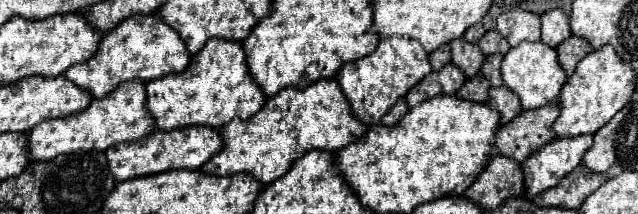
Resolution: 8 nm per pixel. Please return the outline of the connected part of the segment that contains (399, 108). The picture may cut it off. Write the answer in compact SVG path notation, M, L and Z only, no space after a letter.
M400 98L386 114L384 114L384 118L382 118L382 124L386 124L386 126L392 126L392 124L396 124L404 114L408 112L408 106L406 106L406 100L404 98Z

